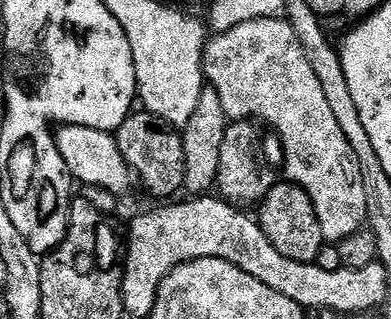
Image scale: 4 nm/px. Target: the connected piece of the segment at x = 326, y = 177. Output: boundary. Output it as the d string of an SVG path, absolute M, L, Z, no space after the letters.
M281 17L252 19L211 36L205 42L202 70L205 84L219 95L221 106L231 122L251 119L258 123L267 121L278 132L282 140L282 153L286 156L285 176L311 197L326 243L341 243L367 224L364 178L360 173L357 153L340 129L321 81L309 63L307 48L302 45L289 20Z

